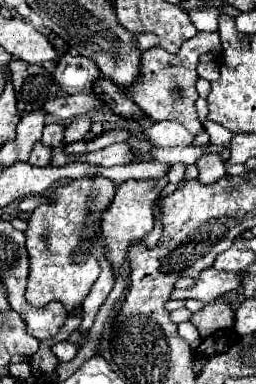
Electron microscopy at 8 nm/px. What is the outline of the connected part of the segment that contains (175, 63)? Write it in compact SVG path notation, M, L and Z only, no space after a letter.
M201 31L195 37L191 37L187 43L183 43L183 47L177 53L167 53L161 47L147 49L143 53L143 83L139 83L135 91L127 91L127 93L143 109L143 113L151 117L153 121L171 119L171 121L179 121L193 135L201 133L203 123L199 121L195 111L195 101L199 97L195 91L195 81L197 81L199 55L205 55L205 53L211 53L215 59L221 57L223 47L217 33Z

